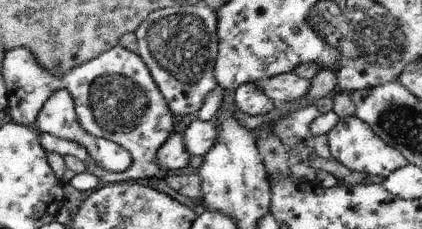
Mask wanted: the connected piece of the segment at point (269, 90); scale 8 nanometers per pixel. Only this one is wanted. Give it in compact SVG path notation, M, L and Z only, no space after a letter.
M283 73L271 78L254 81L253 84L265 94L273 104L285 103L299 98L309 90L309 80L299 78L295 73Z

